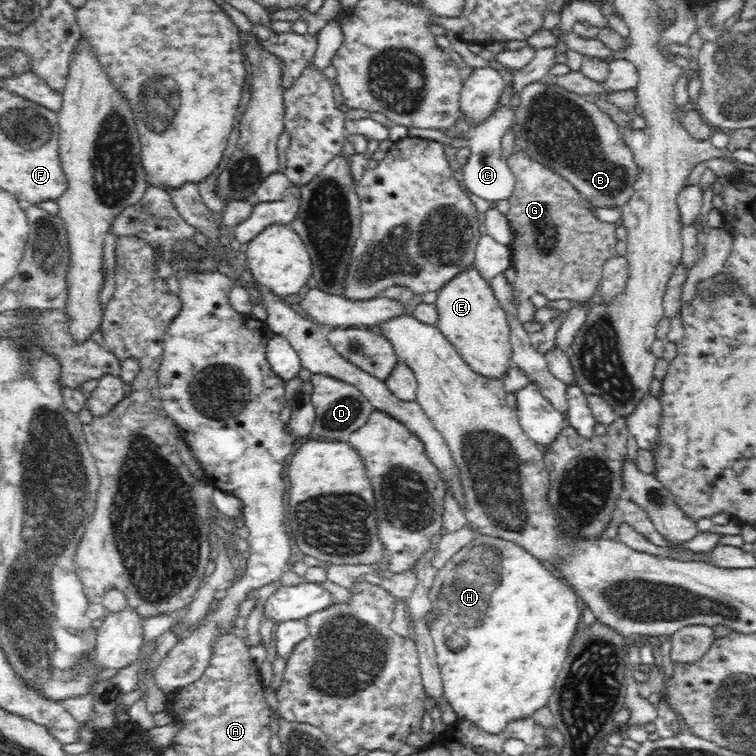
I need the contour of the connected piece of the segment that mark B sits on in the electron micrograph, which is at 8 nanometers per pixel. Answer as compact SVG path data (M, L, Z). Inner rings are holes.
M540 80L530 81L526 86L523 86L523 89L519 94L520 104L518 104L518 108L516 108L514 120L511 124L511 132L514 133L514 149L524 149L532 160L546 165L560 176L563 176L568 182L571 182L595 208L610 208L611 206L620 208L622 205L625 205L634 194L633 184L638 176L638 165L637 161L634 160L632 151L626 146L624 139L620 137L617 124L611 119L611 117L600 110L596 104L590 102L587 95L579 95L570 92L570 90L558 86L556 83L542 83Z

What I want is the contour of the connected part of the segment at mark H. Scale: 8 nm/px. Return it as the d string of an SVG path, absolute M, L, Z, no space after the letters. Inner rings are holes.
M481 535L448 559L442 568L437 569L437 576L429 598L432 606L431 612L436 615L436 618L428 624L429 633L436 648L436 662L443 680L444 700L450 704L451 711L456 712L459 720L474 722L474 725L485 730L486 733L496 734L502 733L512 720L517 720L516 718L519 717L532 717L534 712L547 706L550 695L553 694L557 676L562 670L562 662L567 659L570 638L572 634L576 634L576 625L580 622L580 608L578 608L580 598L571 586L566 586L566 582L558 578L544 562L520 543Z

